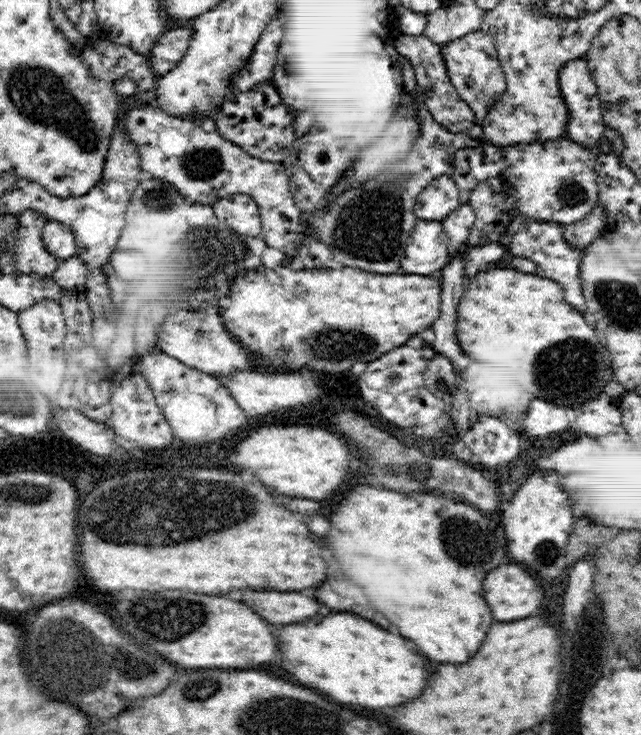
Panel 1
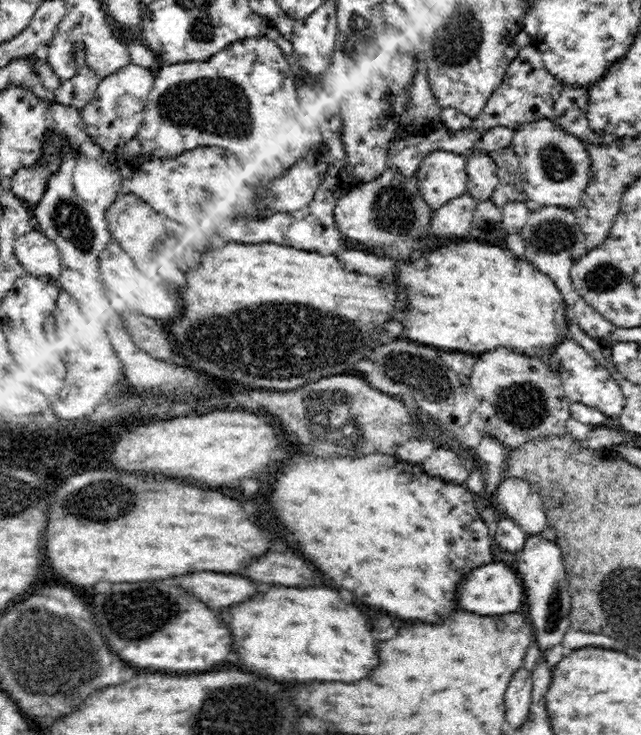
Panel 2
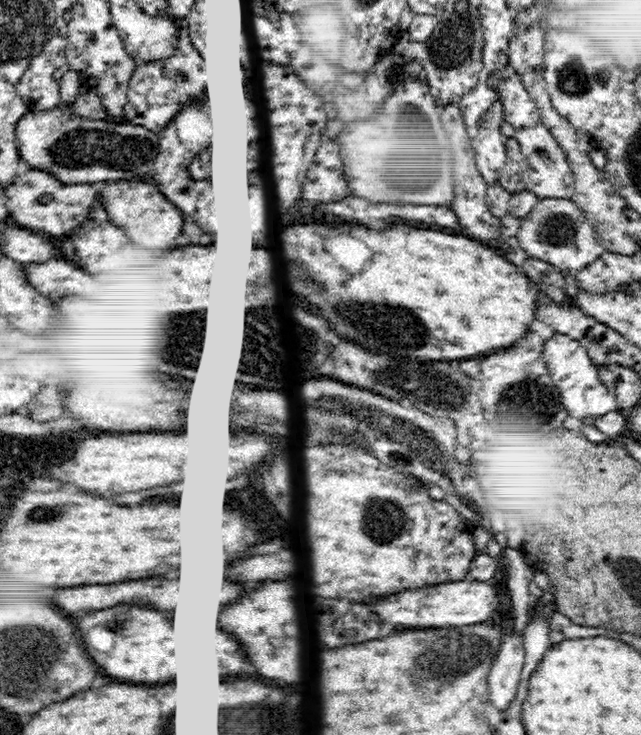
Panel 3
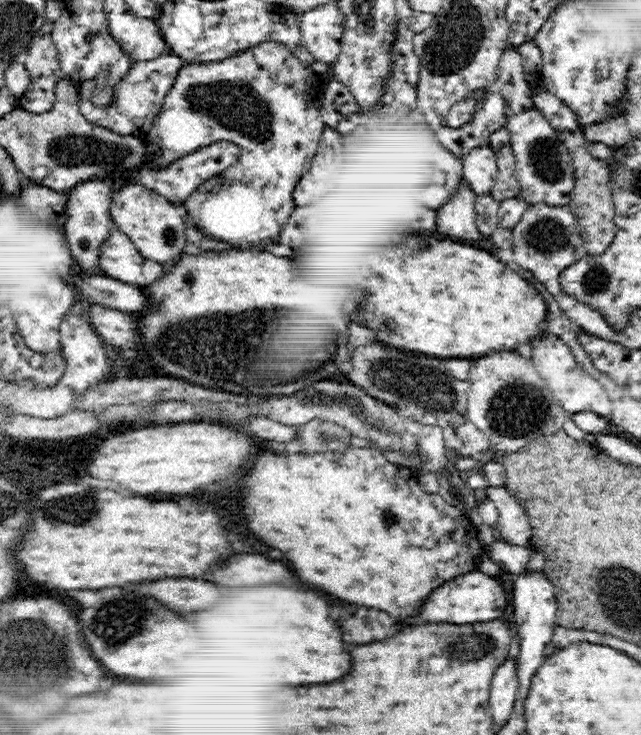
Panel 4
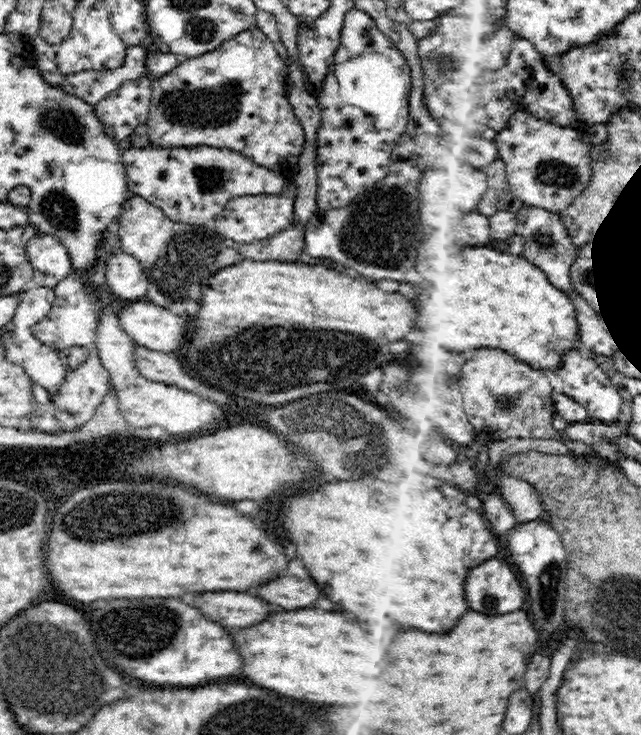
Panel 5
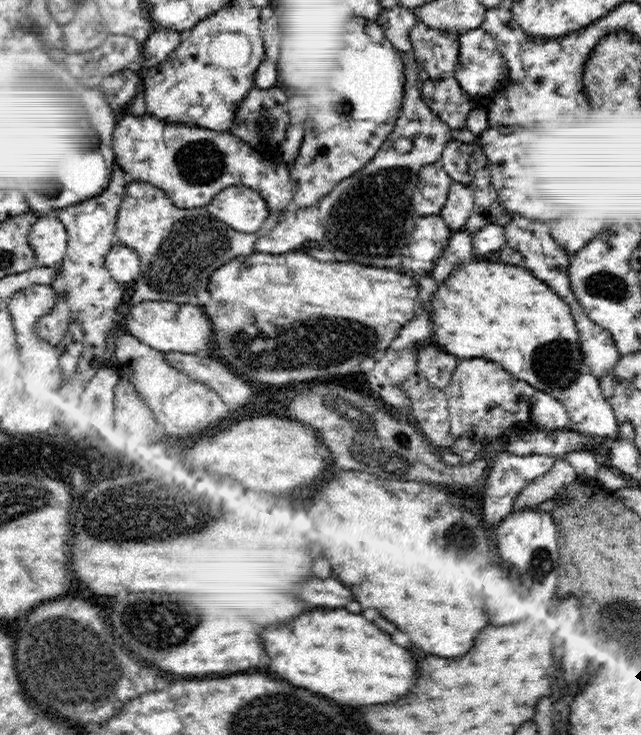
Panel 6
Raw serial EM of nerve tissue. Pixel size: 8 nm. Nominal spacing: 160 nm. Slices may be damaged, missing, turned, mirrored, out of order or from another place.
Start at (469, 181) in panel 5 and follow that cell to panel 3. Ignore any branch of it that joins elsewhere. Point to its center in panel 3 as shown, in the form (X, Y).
(489, 144)

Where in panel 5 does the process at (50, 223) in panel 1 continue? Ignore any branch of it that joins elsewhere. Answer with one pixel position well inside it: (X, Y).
(51, 263)

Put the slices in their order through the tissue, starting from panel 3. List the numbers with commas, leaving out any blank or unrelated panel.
3, 4, 2, 5, 6, 1

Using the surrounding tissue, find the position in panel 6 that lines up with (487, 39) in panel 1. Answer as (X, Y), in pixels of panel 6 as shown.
(480, 35)

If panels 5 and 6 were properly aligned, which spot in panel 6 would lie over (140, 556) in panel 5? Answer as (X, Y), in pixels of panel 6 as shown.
(149, 550)

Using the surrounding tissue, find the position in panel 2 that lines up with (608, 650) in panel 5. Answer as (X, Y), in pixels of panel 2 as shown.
(614, 653)

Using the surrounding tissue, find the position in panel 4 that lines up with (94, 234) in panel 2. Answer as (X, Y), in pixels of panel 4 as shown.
(102, 227)

